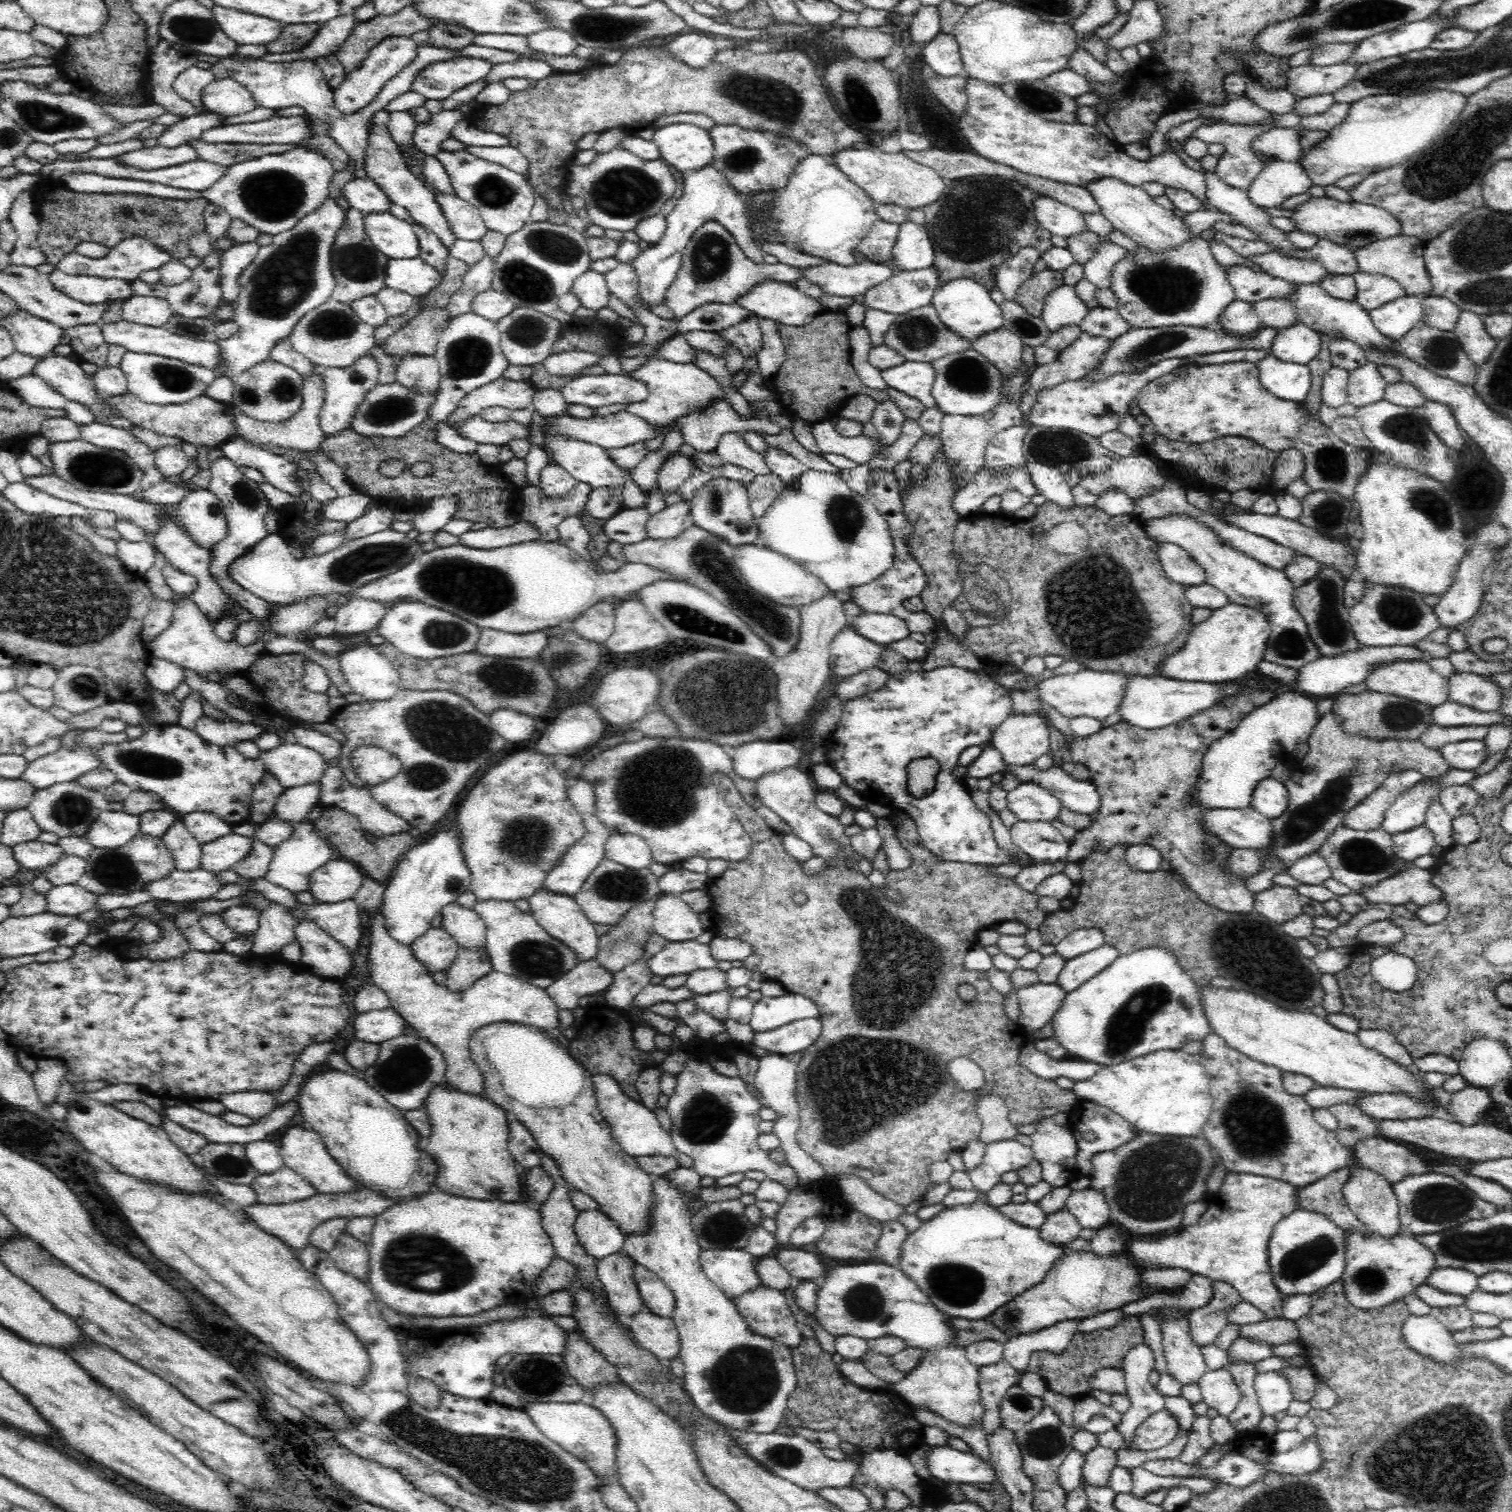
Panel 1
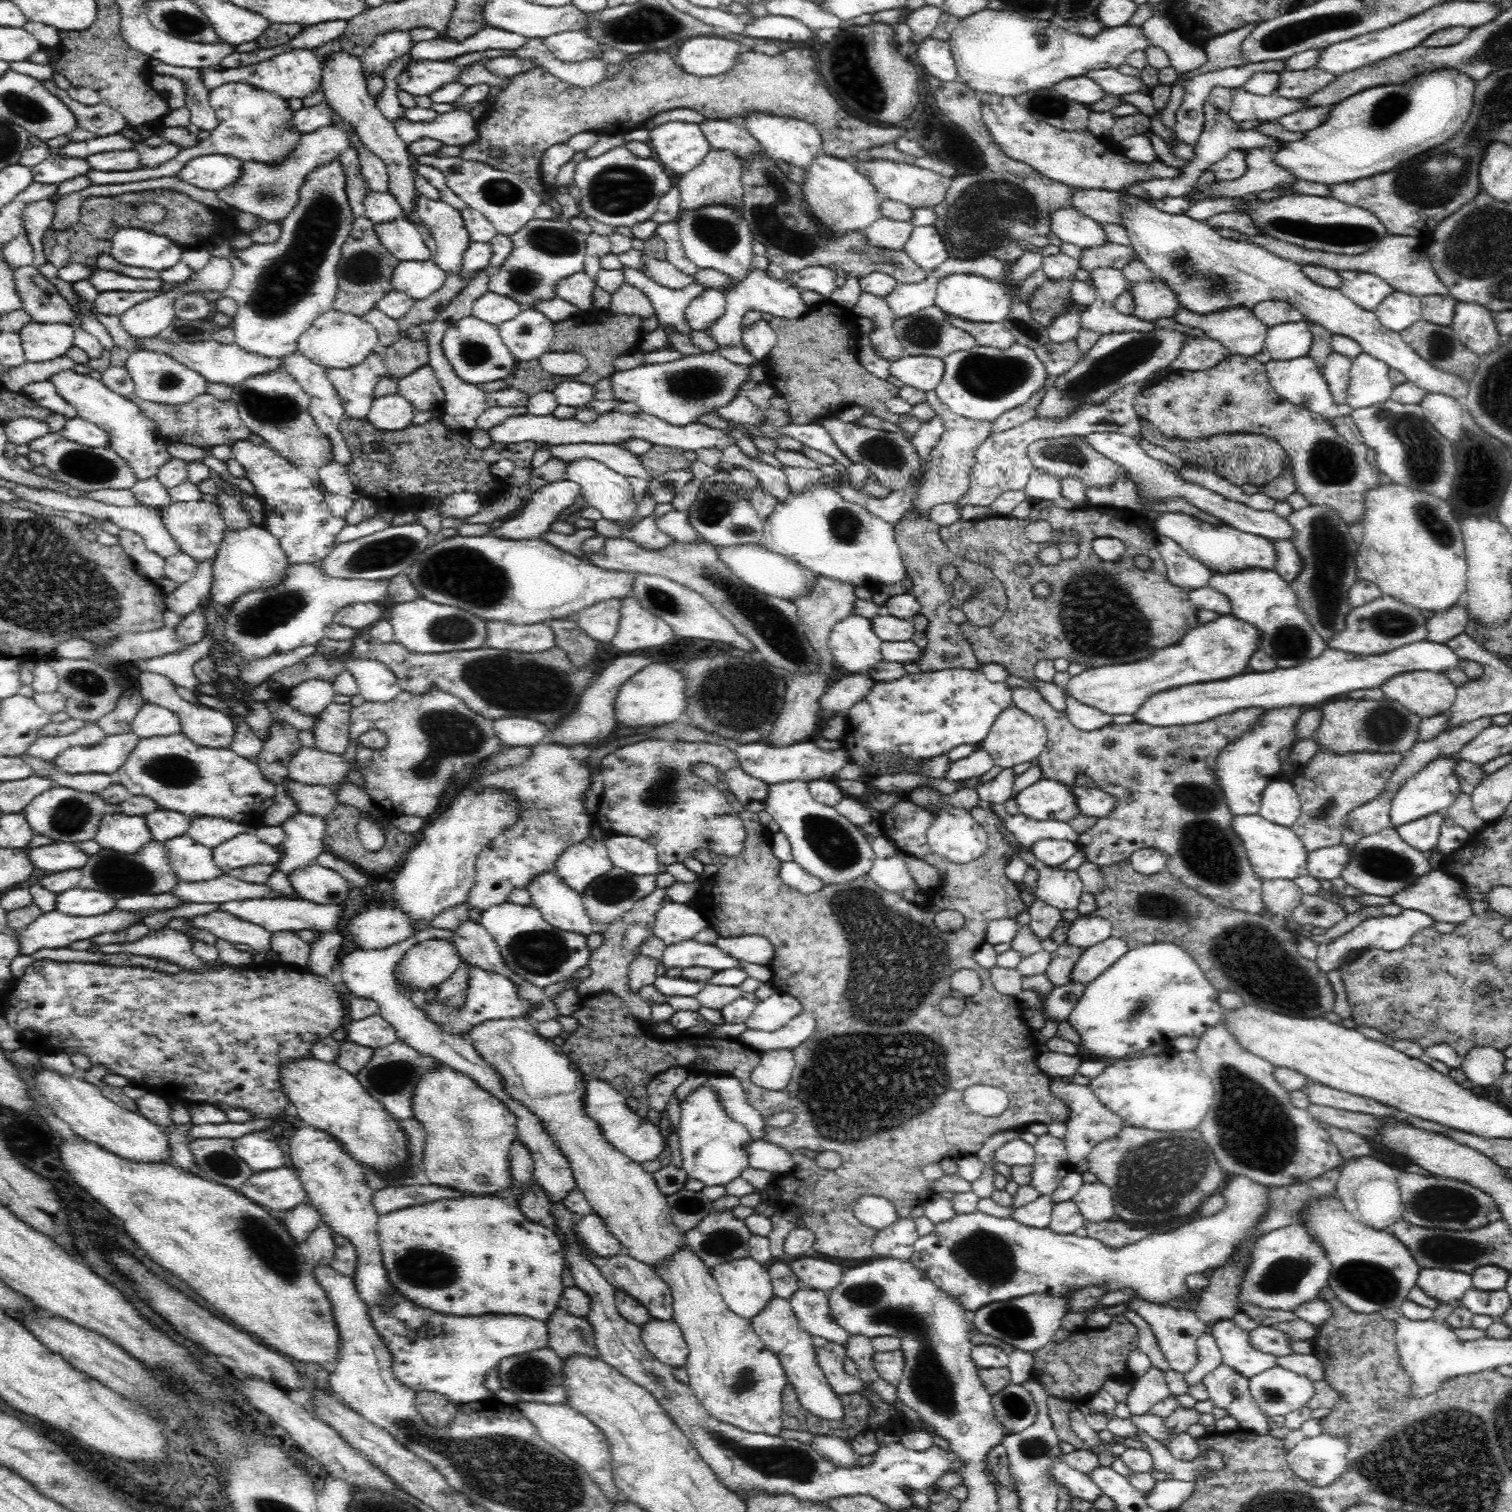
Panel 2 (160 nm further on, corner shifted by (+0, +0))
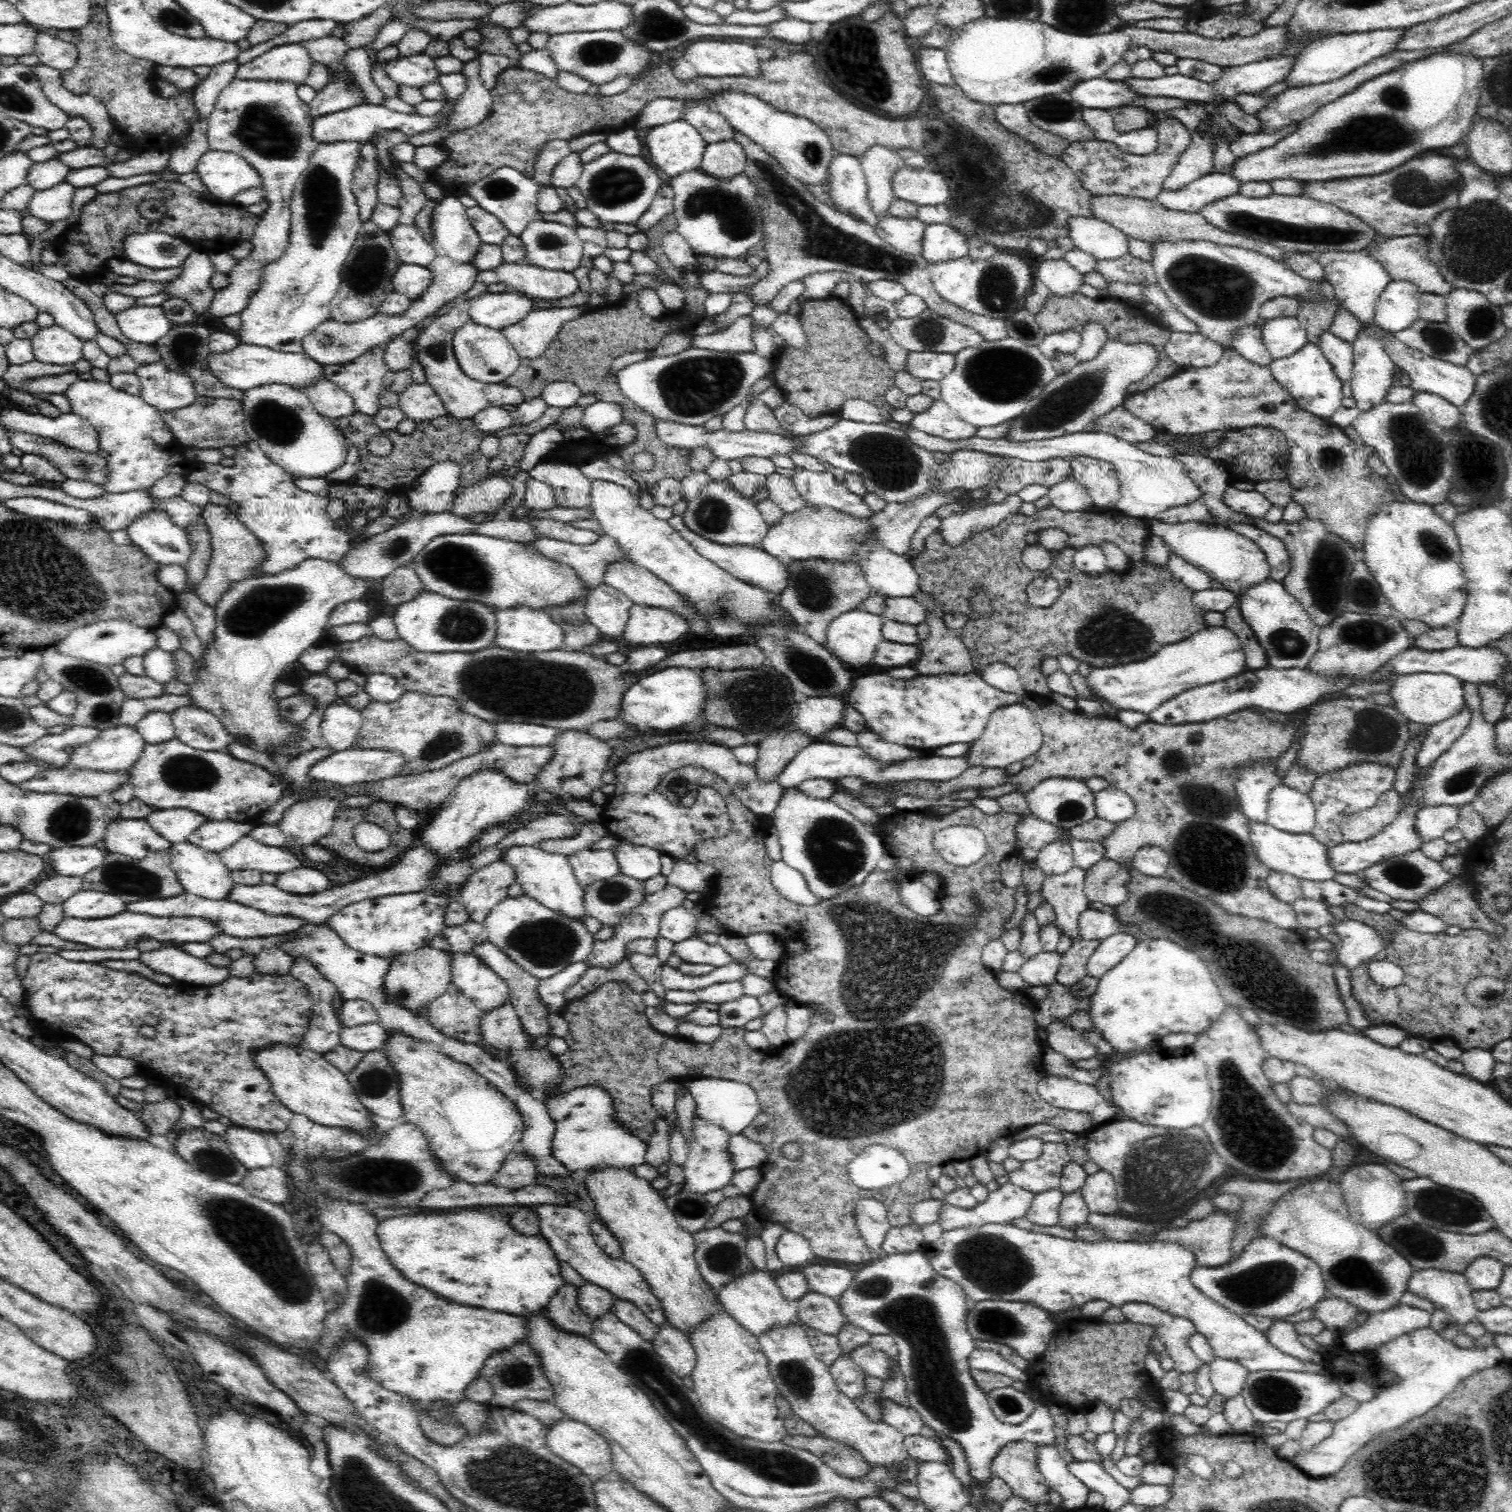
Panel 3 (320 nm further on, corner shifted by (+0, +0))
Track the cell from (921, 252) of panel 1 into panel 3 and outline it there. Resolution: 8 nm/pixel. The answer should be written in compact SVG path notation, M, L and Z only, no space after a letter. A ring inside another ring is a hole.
M950 223L929 224L925 226L922 248L927 261L938 262L968 256L969 243Z

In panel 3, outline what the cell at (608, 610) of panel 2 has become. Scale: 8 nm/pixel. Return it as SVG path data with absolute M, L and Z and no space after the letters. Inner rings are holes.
M601 583L586 596L586 617L605 636L622 637L634 602L616 588Z

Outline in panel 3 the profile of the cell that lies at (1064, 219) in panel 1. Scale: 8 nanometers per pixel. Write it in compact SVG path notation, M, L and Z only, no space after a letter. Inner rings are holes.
M1094 216L1069 220L1070 238L1075 246L1096 260L1116 260L1130 254L1129 237L1111 224Z

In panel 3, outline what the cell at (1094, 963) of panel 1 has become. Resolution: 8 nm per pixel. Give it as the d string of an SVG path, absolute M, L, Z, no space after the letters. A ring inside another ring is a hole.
M1116 932L1103 939L1100 946L1089 956L1086 965L1087 975L1102 978L1114 968L1127 954L1132 952L1138 940L1127 933Z

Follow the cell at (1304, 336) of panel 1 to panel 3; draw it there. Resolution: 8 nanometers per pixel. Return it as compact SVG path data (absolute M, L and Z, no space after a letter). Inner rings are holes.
M1276 316L1261 320L1258 326L1261 340L1273 360L1292 356L1307 342L1306 329L1296 317Z

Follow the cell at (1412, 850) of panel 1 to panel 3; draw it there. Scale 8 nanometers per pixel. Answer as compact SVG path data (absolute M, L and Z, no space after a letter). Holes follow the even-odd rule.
M1438 804L1438 806L1424 806L1416 814L1416 827L1419 838L1423 842L1440 838L1443 834L1457 826L1463 818L1463 808Z

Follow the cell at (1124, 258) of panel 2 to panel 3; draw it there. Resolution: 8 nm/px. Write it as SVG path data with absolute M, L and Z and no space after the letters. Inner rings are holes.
M1131 254L1116 260L1099 260L1096 270L1108 281L1120 284L1158 285L1154 267Z

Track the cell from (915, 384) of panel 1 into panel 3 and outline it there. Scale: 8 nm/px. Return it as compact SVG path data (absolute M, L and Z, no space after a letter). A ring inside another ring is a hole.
M910 352L904 370L917 380L939 381L952 372L955 355L942 352Z

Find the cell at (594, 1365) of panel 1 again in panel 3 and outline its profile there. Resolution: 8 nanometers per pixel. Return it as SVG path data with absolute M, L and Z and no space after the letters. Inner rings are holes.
M564 1282L545 1306L545 1315L566 1332L590 1337L594 1328L593 1319L578 1306L581 1286Z

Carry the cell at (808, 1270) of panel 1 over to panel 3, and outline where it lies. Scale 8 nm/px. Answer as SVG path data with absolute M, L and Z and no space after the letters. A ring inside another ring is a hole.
M816 1264L800 1269L808 1279L809 1290L838 1300L853 1283L854 1270L846 1270L834 1264Z

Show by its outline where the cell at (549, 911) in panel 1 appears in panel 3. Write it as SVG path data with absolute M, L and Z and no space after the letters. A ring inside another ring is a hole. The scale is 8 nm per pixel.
M508 846L498 854L498 859L514 869L514 880L522 887L523 894L568 918L582 919L585 887L580 886L567 856L544 852L538 846Z

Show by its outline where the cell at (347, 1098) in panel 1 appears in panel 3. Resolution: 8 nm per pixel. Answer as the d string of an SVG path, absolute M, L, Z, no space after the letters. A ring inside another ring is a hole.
M283 1043L262 1048L253 1058L256 1067L265 1072L273 1094L293 1113L306 1115L322 1126L341 1126L356 1132L364 1132L372 1126L370 1111L358 1101L346 1076L322 1055L302 1045Z

